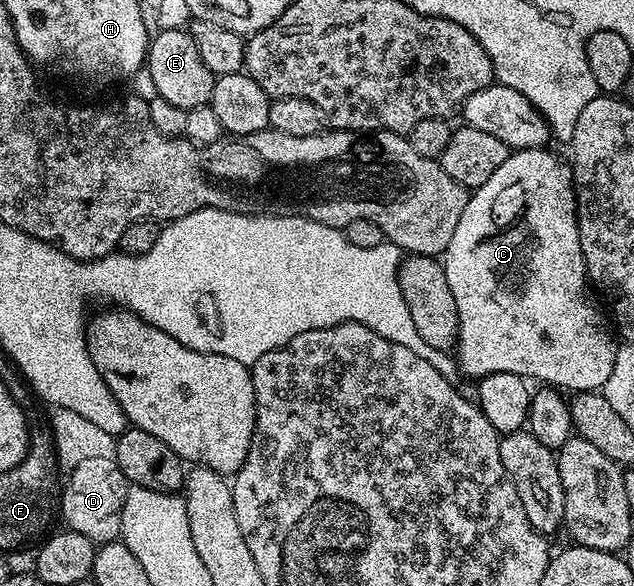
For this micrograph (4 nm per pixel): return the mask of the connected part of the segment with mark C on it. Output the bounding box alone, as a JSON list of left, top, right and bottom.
[441,147,617,393]

